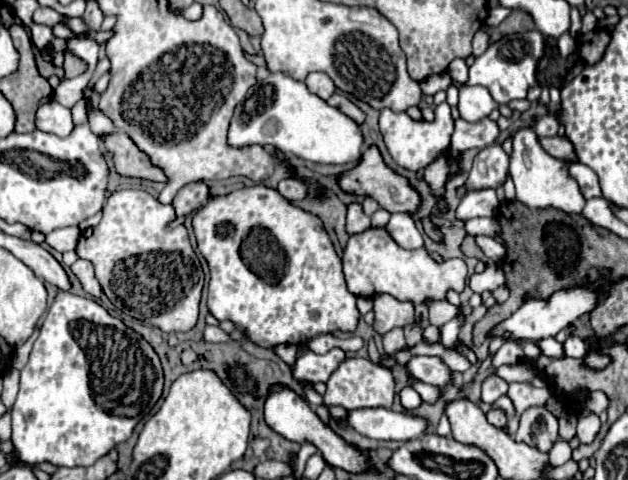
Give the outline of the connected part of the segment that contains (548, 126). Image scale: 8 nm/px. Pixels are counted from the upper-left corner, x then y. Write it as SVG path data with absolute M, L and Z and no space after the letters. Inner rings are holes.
M553 115L541 117L535 125L535 133L541 135L541 137L557 137L557 131L559 131L559 123Z

